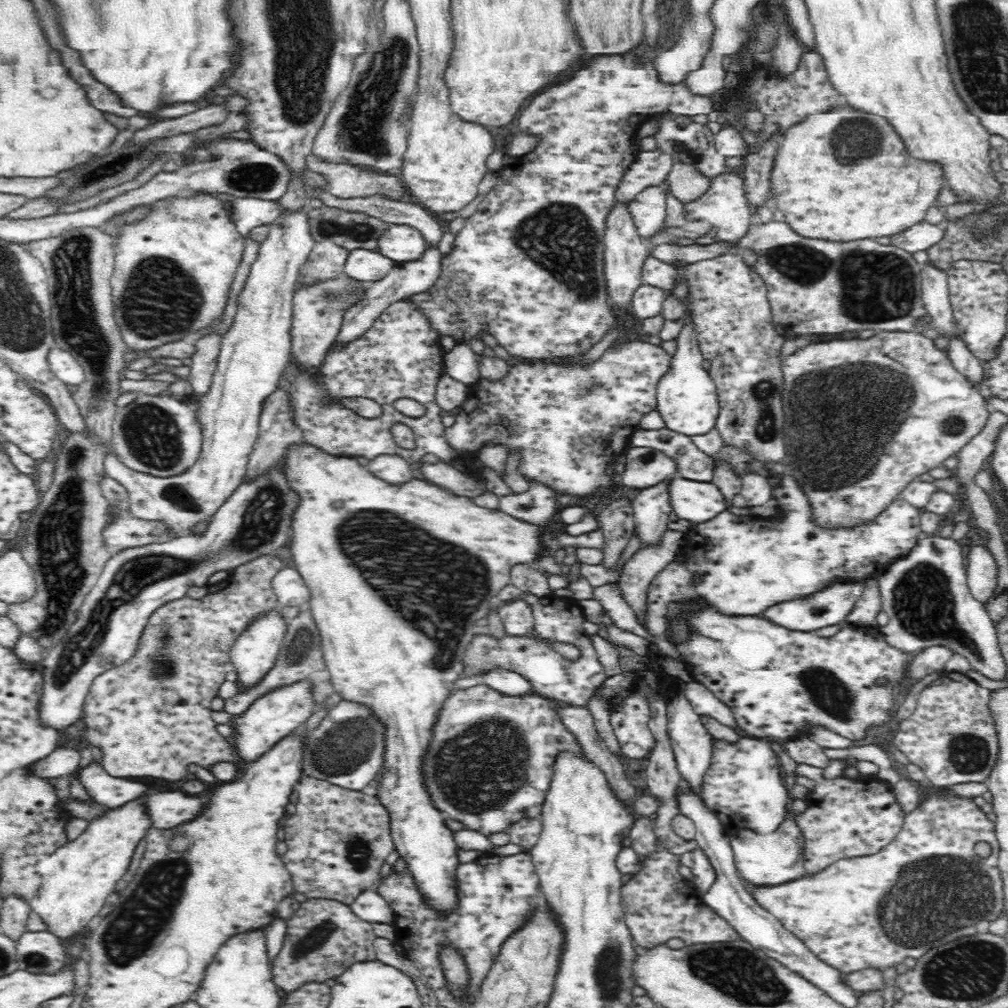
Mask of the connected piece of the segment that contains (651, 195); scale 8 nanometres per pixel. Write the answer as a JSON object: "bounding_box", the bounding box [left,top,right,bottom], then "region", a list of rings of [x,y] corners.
{"bounding_box":[626,186,666,242],"region":[[[646,186],[626,203],[626,212],[636,225],[636,234],[648,242],[656,234],[663,234],[666,227],[666,194],[663,186]]]}

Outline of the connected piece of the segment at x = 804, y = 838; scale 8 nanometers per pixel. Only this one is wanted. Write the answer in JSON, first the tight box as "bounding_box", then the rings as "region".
{"bounding_box":[789,764,904,874],"region":[[[798,764],[795,774],[814,780],[814,790],[808,790],[808,797],[804,799],[808,801],[806,812],[796,816],[789,814],[800,829],[801,862],[806,874],[816,874],[843,858],[876,854],[900,832],[904,808],[900,807],[893,786],[884,779],[860,774],[858,779],[843,775],[829,780],[824,778],[822,768],[808,764]]]}

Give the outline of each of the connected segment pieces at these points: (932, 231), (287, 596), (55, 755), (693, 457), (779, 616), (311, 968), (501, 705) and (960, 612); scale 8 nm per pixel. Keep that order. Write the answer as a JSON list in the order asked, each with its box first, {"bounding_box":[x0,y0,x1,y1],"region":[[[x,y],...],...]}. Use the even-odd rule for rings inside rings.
[{"bounding_box":[890,220,944,255],"region":[[[924,220],[910,226],[908,230],[892,234],[890,244],[913,255],[921,250],[927,251],[930,246],[940,242],[942,236],[944,236],[944,226]]]},{"bounding_box":[271,567,310,607],"region":[[[284,567],[279,570],[271,583],[280,607],[307,606],[310,600],[309,588],[295,568]]]},{"bounding_box":[35,746,81,779],"region":[[[78,746],[58,748],[46,758],[42,758],[35,766],[39,776],[56,779],[59,777],[72,776],[78,770],[81,752]]]},{"bounding_box":[629,427,714,482],"region":[[[663,427],[657,430],[638,429],[629,438],[629,446],[658,450],[676,463],[676,476],[710,482],[714,457],[702,452],[689,436]]]},{"bounding_box":[764,582,862,630],"region":[[[832,582],[826,588],[822,588],[820,592],[814,592],[812,596],[804,598],[804,600],[788,600],[788,602],[780,602],[772,608],[768,608],[764,612],[764,616],[780,626],[786,626],[788,630],[818,630],[818,628],[826,628],[826,626],[834,626],[838,622],[842,622],[852,610],[854,610],[854,602],[860,598],[862,586],[860,584],[838,584]]]},{"bounding_box":[269,898,377,997],"region":[[[307,898],[300,909],[286,919],[286,936],[282,950],[269,963],[272,984],[285,997],[288,993],[308,983],[324,983],[340,976],[354,962],[372,962],[377,959],[374,951],[372,924],[360,920],[350,905],[327,898]]]},{"bounding_box":[424,682,582,835],"region":[[[480,682],[479,685],[466,688],[464,690],[456,690],[444,701],[439,712],[437,723],[435,724],[434,738],[432,738],[430,750],[428,750],[428,758],[424,764],[424,780],[428,782],[427,791],[431,794],[432,800],[436,802],[436,808],[441,812],[446,812],[450,818],[460,820],[466,824],[465,828],[472,828],[476,832],[483,835],[491,835],[497,832],[504,832],[504,828],[510,822],[516,822],[518,818],[537,818],[541,813],[541,804],[544,803],[545,794],[548,790],[548,782],[550,779],[550,770],[553,766],[554,756],[558,751],[574,751],[581,752],[582,748],[578,744],[574,736],[564,727],[562,721],[558,719],[556,711],[554,711],[554,701],[538,694],[512,695],[508,696],[494,690]],[[512,798],[512,806],[504,808],[504,804]]]},{"bounding_box":[878,535,1007,680],"region":[[[931,535],[918,539],[916,546],[904,557],[896,559],[878,578],[880,578],[881,610],[888,614],[888,624],[879,627],[879,631],[888,643],[908,653],[919,653],[929,646],[942,644],[956,654],[964,656],[974,672],[990,680],[1007,678],[1007,662],[1003,657],[997,639],[997,630],[988,617],[988,611],[982,603],[974,600],[966,585],[966,571],[963,548],[951,535]]]}]

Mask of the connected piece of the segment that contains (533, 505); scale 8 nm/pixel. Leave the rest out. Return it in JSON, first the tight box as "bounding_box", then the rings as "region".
{"bounding_box":[499,481,559,522],"region":[[[530,481],[529,489],[523,493],[502,496],[499,499],[500,511],[514,518],[528,518],[528,522],[553,522],[559,506],[555,492],[548,486]]]}

